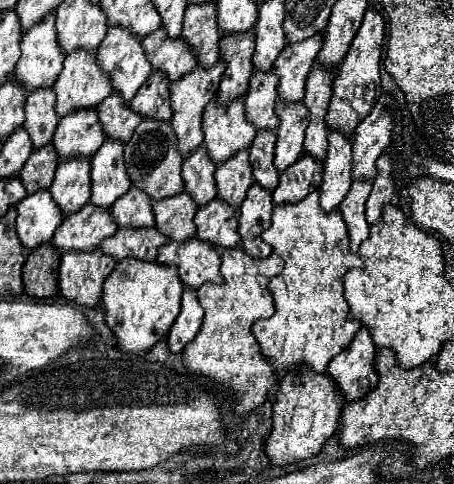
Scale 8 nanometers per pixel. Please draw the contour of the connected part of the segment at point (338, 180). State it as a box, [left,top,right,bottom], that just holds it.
[321,129,353,209]

